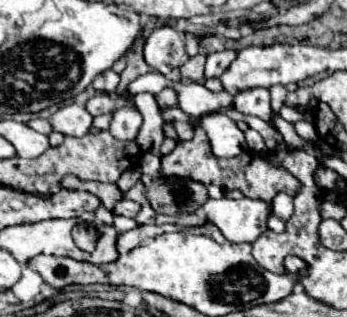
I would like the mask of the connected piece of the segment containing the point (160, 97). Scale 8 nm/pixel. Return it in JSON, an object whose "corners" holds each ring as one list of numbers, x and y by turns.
{"corners":[[165,88,163,92,159,92,157,96,157,102,161,108,169,108,169,106,177,106,177,94,173,88]]}

